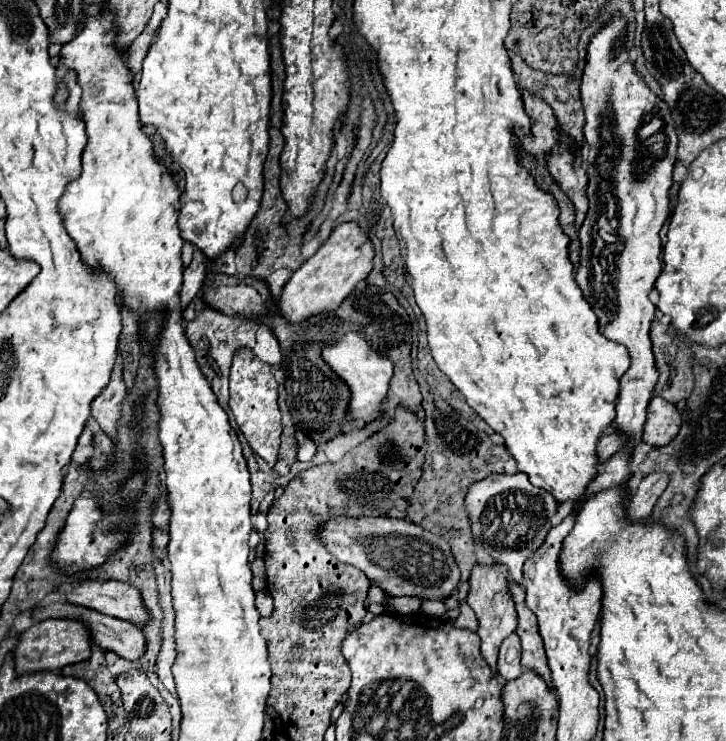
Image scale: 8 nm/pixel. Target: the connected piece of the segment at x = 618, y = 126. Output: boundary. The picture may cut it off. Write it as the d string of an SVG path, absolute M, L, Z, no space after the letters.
M614 16L606 22L592 38L586 48L586 66L582 74L582 104L586 114L584 136L588 144L588 214L580 226L580 268L576 274L576 282L598 316L600 332L614 342L620 342L628 348L632 364L620 382L620 396L616 404L616 426L622 430L630 430L630 442L626 442L626 450L614 454L602 472L592 480L588 492L594 494L604 488L626 486L630 480L628 470L628 454L640 442L642 428L646 422L646 408L652 400L652 390L658 380L658 370L652 352L650 340L650 324L654 320L656 306L650 302L648 294L654 288L654 282L662 270L660 266L660 230L668 220L670 210L670 188L672 188L672 170L676 164L678 136L674 130L674 120L670 116L670 108L666 102L656 96L642 76L634 68L634 60L630 60L630 50L626 46L626 30L628 20L624 16Z

